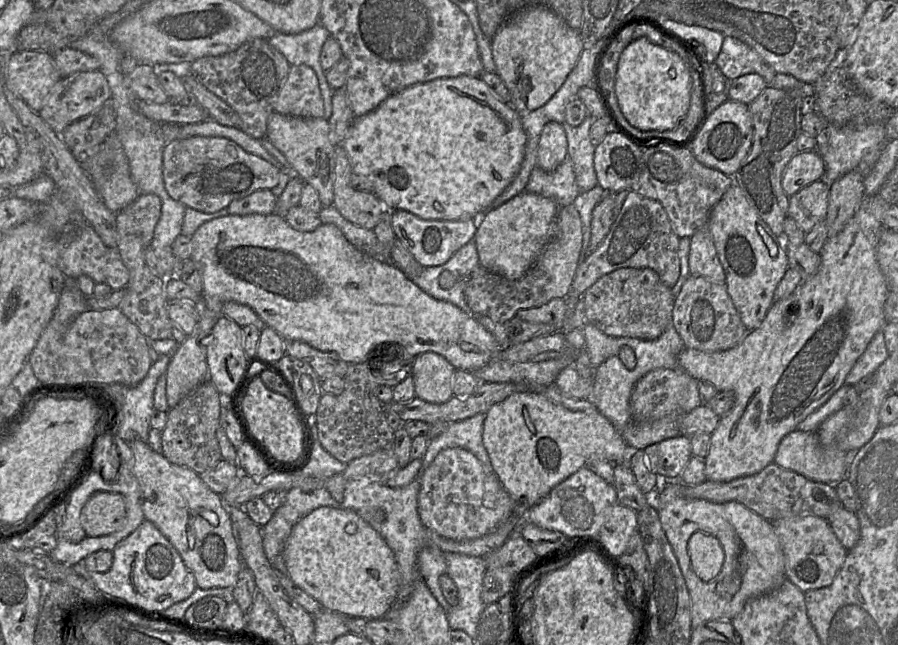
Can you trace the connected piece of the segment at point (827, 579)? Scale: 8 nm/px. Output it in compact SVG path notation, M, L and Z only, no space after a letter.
M815 515L779 519L773 523L785 558L785 575L806 592L829 586L841 569L848 550L841 544L828 521Z

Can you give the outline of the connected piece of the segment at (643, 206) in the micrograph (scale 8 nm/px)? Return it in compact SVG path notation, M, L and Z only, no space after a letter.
M629 190L608 234L600 245L583 257L574 274L567 297L581 297L600 277L620 268L651 268L672 288L680 273L679 239L660 202Z

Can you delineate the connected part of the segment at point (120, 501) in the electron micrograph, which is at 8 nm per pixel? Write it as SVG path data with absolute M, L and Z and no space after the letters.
M97 492L92 495L80 514L80 522L88 537L107 536L124 526L126 503L123 495Z

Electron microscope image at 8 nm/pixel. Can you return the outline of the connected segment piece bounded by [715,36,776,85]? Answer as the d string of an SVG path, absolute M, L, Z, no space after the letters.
M731 36L724 37L715 64L731 81L754 73L760 75L767 85L770 85L776 75L775 70L755 50Z

